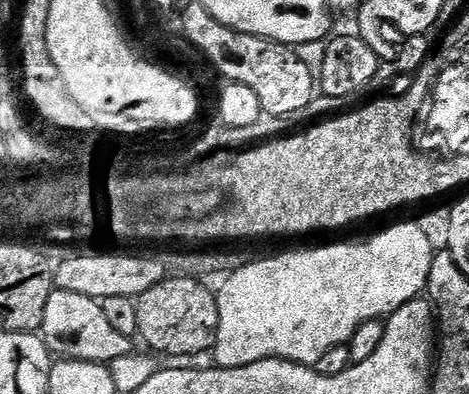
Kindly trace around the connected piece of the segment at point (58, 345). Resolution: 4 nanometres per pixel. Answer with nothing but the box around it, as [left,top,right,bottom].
[41,289,135,364]

